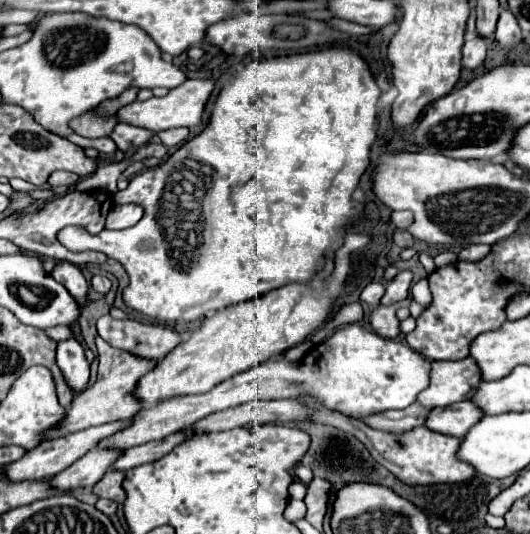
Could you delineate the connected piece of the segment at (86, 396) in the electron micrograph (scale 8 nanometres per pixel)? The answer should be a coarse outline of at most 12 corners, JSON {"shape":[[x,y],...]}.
{"shape":[[95,337],[97,381],[43,439],[131,419],[137,379],[155,365]]}

